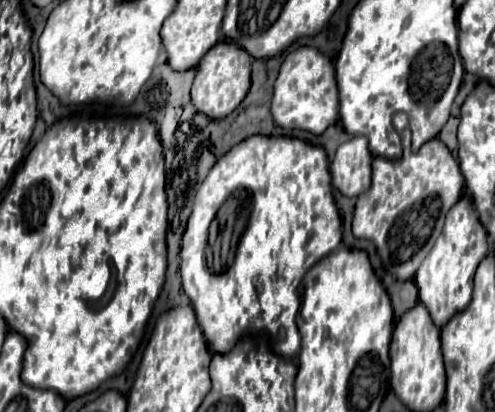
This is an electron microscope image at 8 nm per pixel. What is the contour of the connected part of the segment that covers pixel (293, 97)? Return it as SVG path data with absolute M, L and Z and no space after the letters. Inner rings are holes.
M300 47L292 51L280 67L274 83L272 117L276 125L292 131L302 129L314 135L322 135L330 125L338 121L338 87L334 63L314 47Z

